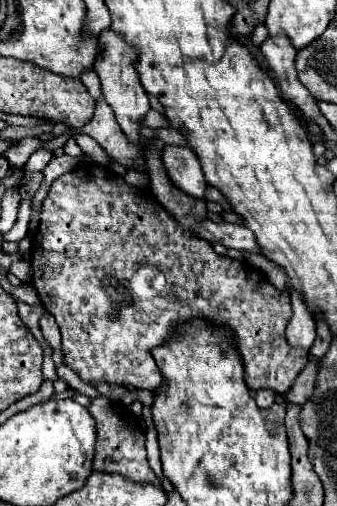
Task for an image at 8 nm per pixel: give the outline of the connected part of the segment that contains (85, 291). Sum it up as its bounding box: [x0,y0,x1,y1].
[31,164,307,394]

